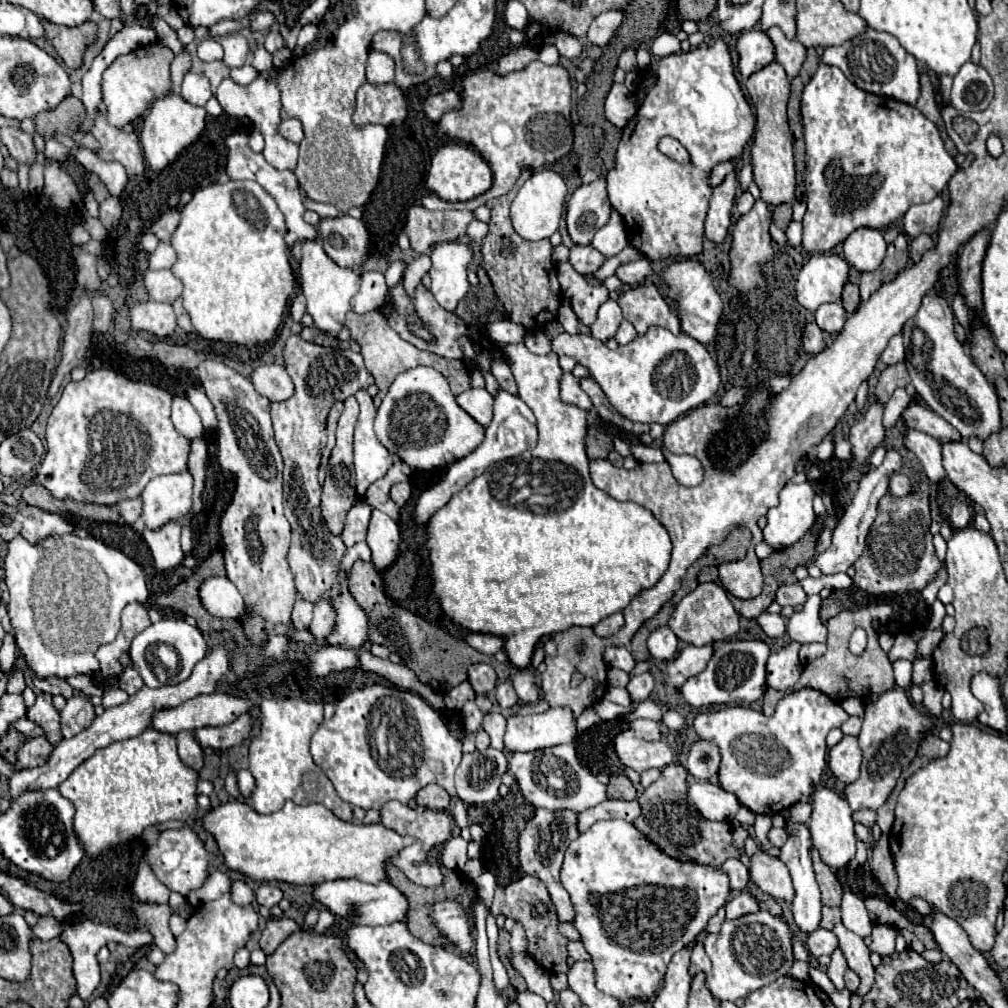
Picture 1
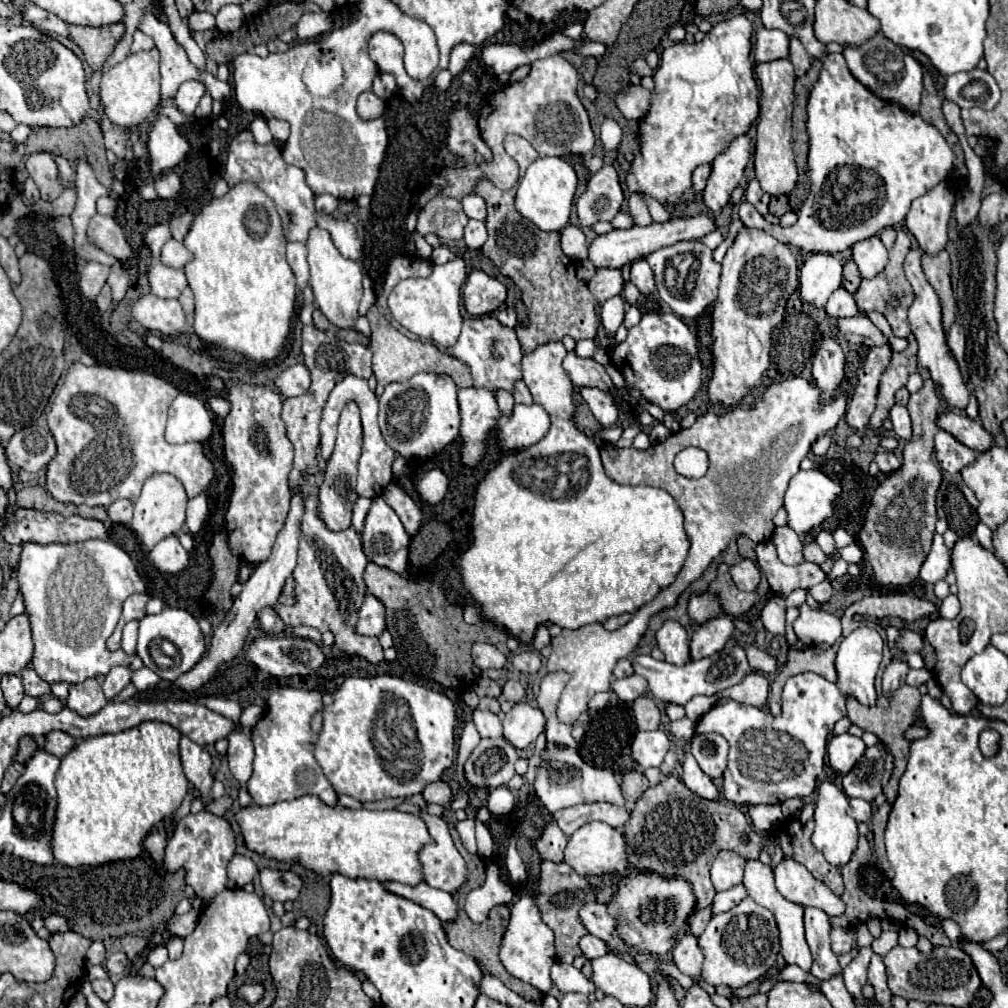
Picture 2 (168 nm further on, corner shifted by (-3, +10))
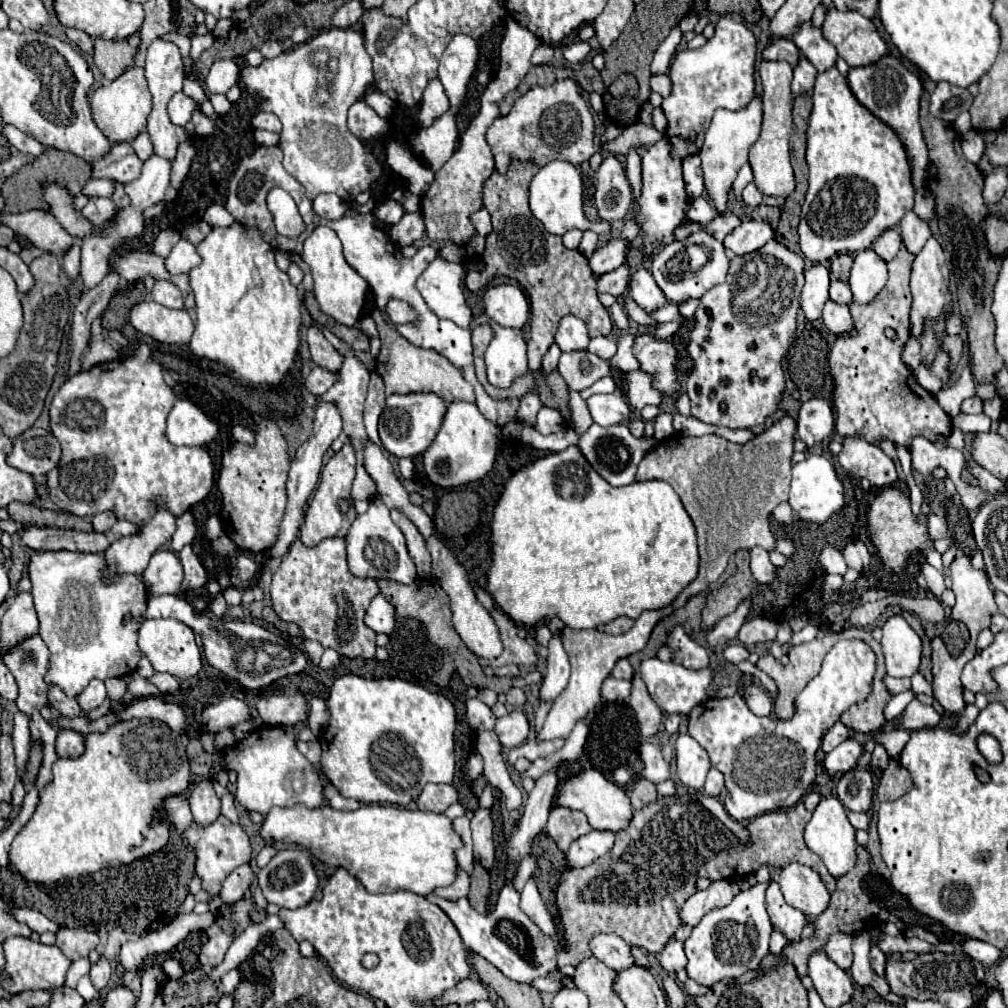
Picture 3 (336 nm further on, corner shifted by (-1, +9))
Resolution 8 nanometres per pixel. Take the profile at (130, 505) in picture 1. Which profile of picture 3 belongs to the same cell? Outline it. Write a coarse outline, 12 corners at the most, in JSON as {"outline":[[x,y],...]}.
{"outline":[[99,513],[91,519],[93,531],[105,533],[117,523],[113,513]]}

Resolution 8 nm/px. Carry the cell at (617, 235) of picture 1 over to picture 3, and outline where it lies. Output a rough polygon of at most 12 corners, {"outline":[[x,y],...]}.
{"outline":[[587,231],[579,251],[591,255],[597,247],[597,235]]}

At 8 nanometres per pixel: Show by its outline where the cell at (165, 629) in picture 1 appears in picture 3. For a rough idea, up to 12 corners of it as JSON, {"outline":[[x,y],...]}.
{"outline":[[145,619],[139,649],[179,679],[201,669],[195,635],[177,619]]}

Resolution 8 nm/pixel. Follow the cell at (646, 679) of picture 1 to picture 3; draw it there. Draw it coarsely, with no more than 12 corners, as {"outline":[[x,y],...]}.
{"outline":[[615,677],[603,681],[601,695],[607,701],[625,701],[629,681]]}

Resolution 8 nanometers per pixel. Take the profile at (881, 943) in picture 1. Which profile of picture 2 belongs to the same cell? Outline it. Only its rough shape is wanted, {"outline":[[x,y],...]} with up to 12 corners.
{"outline":[[861,948],[843,970],[845,986],[853,998],[867,982],[873,948]]}

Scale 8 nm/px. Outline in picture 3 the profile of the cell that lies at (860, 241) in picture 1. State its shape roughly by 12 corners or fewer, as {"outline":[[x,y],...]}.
{"outline":[[873,249],[857,253],[849,277],[853,301],[871,303],[887,283]]}

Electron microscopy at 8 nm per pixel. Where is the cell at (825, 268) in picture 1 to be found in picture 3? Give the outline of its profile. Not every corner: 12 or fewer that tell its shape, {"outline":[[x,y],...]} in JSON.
{"outline":[[805,269],[801,309],[807,321],[821,317],[829,299],[829,269]]}

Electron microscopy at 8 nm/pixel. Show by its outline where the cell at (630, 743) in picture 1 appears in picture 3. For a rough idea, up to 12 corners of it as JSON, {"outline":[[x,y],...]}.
{"outline":[[655,743],[641,745],[643,777],[661,783],[671,777],[669,763]]}

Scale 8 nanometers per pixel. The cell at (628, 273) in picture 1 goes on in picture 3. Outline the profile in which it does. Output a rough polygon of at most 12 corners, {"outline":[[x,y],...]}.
{"outline":[[647,269],[631,275],[629,293],[645,311],[661,309],[667,299]]}

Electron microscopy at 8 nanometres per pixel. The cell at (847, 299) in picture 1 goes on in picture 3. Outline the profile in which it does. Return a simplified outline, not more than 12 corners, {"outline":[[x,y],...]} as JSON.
{"outline":[[843,253],[831,259],[831,275],[849,279],[853,257]]}

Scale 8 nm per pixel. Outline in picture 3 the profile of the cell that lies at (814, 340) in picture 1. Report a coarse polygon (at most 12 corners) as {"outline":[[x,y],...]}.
{"outline":[[823,395],[801,405],[797,435],[807,447],[833,433],[833,411]]}

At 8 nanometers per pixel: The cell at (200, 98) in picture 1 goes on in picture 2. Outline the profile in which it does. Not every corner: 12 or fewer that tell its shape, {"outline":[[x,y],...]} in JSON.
{"outline":[[189,80],[179,86],[175,102],[191,116],[205,96],[205,84]]}

